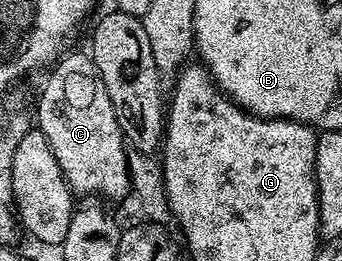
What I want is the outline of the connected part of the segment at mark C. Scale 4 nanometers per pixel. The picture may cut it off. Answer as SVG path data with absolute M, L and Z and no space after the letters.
M90 54L66 55L50 68L51 76L39 95L37 129L45 133L49 149L53 149L53 157L57 157L57 165L61 165L61 173L76 196L98 197L103 201L128 198L131 190L131 178L127 172L128 148L113 113L113 101L109 101L109 93L105 93L105 81L101 81Z

